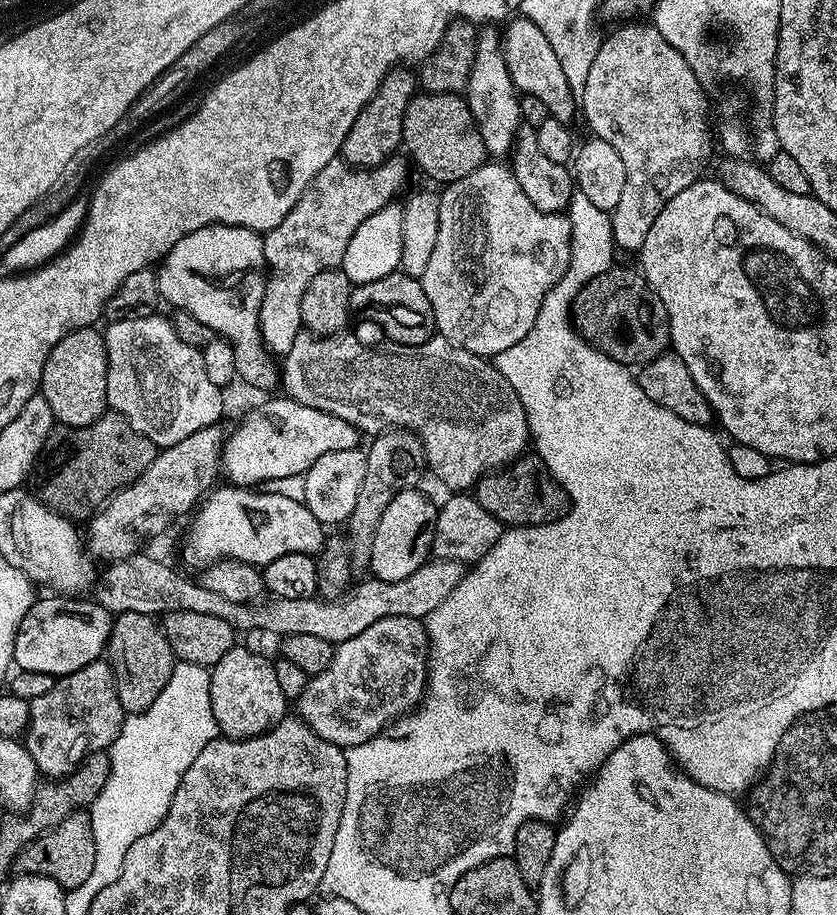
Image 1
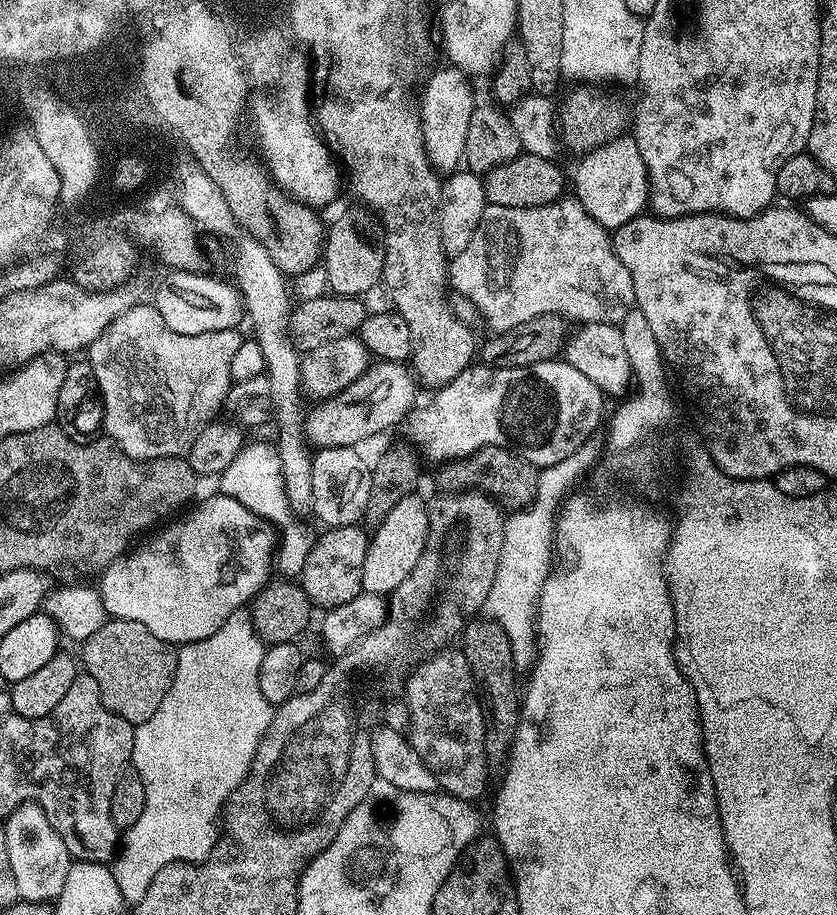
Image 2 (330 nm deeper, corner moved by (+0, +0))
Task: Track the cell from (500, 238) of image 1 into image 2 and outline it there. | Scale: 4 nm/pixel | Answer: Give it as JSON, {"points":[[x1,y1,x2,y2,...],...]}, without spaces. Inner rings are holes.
{"points":[[561,198,553,204,534,208,488,204,478,222,478,230,474,230,474,238,470,238,462,254,451,257,448,279,459,295,474,302,483,323,488,323,493,333,505,332,522,322,551,315,568,322,577,320,575,323,580,326,619,325,626,314,633,311,636,302,630,270,626,270,614,254,609,233,586,214,575,198]]}

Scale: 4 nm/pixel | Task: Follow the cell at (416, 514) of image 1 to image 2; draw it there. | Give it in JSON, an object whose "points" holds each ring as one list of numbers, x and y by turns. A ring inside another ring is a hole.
{"points":[[413,494,402,498,386,518,382,518,380,524,375,525,371,533,368,549,366,550,366,562,362,566,362,586,365,592,373,592,379,596,387,597,410,575,418,558,422,554,422,546,426,546,426,534,428,533,428,505,425,497]]}

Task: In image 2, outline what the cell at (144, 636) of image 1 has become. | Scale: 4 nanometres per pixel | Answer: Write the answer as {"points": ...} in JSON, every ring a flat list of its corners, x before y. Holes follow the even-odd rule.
{"points":[[108,618,90,638,82,641,82,648,83,671,98,682,106,710,126,718,133,726,154,718,174,682,177,649,173,645,150,634,142,622]]}

